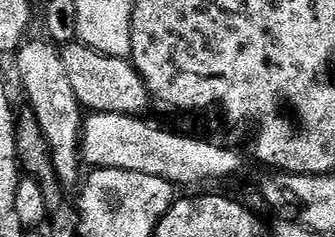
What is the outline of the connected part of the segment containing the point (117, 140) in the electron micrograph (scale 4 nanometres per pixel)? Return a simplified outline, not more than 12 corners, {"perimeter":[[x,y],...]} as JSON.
{"perimeter":[[118,113],[89,114],[80,157],[192,187],[244,159],[208,139]]}

